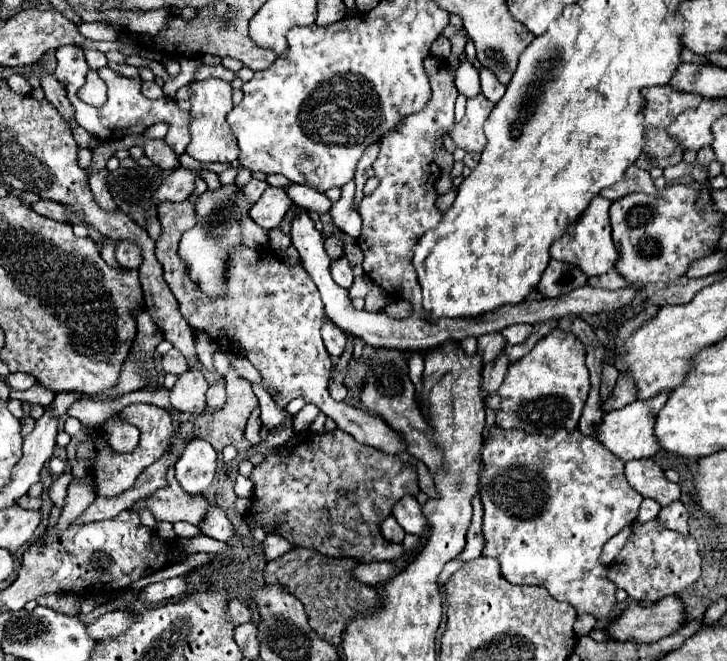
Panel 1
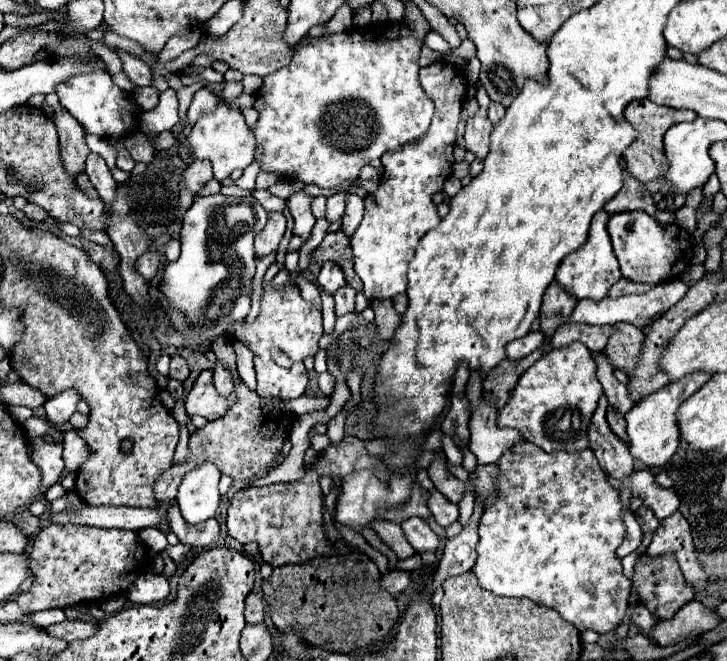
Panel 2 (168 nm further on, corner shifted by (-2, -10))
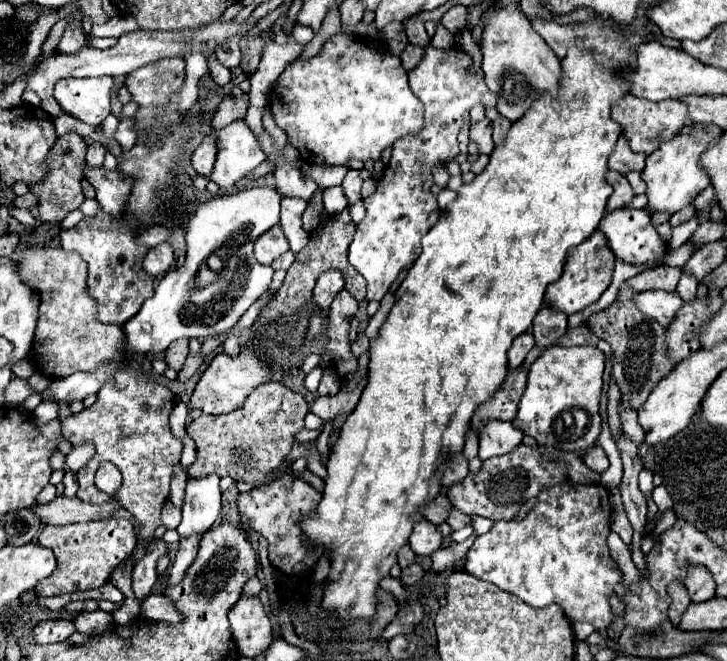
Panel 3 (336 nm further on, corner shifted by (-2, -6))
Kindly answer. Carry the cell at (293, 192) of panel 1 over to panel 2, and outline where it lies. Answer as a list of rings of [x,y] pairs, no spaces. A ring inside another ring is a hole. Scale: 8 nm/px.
[[[338,192],[338,194],[334,194],[334,196],[328,198],[326,220],[336,222],[338,218],[342,218],[342,214],[344,214],[344,206],[346,206],[346,196],[348,196],[348,192]]]

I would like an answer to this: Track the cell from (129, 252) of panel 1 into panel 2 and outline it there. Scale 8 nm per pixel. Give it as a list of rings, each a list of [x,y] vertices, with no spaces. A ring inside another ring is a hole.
[[[146,252],[136,260],[136,270],[146,278],[152,280],[156,278],[158,270],[162,266],[162,254],[160,252]]]

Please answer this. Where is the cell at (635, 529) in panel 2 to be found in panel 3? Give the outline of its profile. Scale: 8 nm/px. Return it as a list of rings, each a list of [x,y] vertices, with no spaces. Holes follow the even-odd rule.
[[[620,486],[610,490],[610,506],[612,506],[612,530],[624,540],[624,544],[632,542],[632,526],[628,520],[628,514],[624,510],[622,504],[622,494],[620,494]]]

